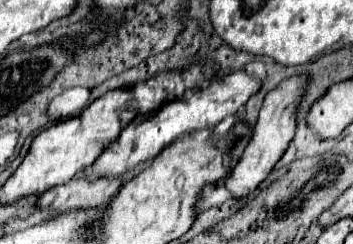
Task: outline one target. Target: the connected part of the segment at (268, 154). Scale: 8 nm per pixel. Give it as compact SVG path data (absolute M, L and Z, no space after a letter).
M293 75L289 79L283 79L273 91L269 91L265 95L263 101L263 109L259 113L259 119L253 127L253 137L247 143L239 163L233 167L231 175L225 181L225 187L231 191L233 197L245 197L249 193L253 193L259 183L271 173L271 169L275 167L275 163L283 157L283 153L287 151L291 139L295 137L295 127L297 127L297 107L301 103L301 97L305 93L307 87L307 75Z

